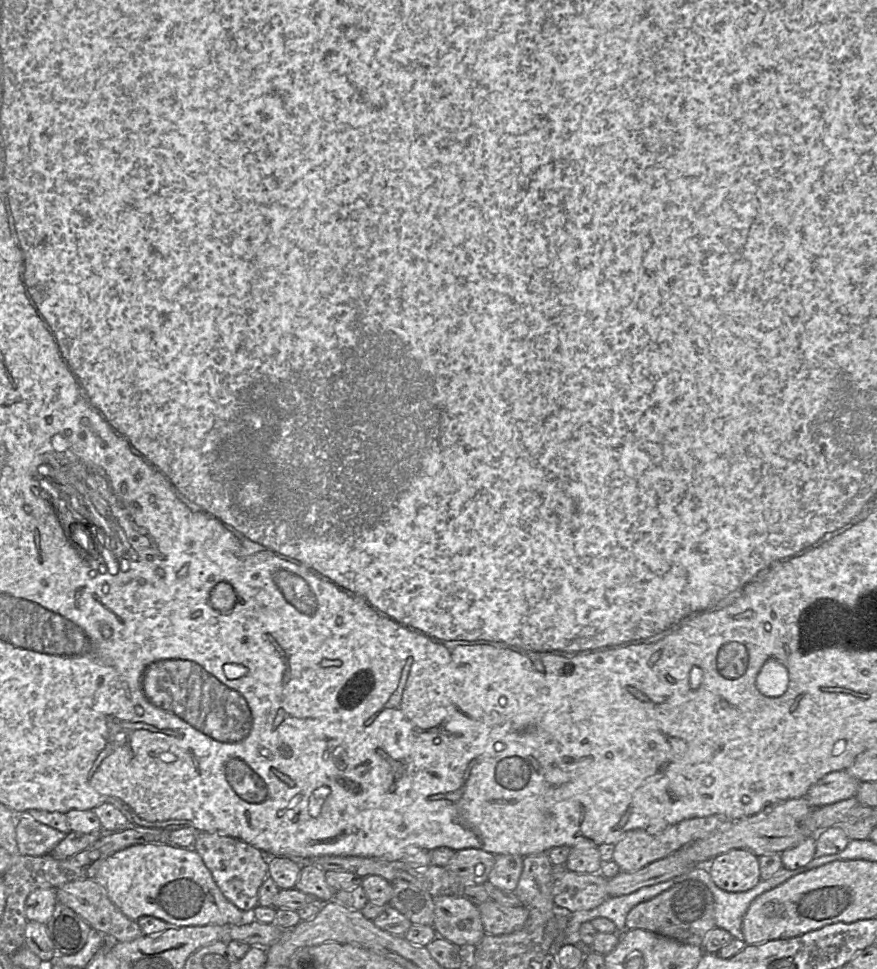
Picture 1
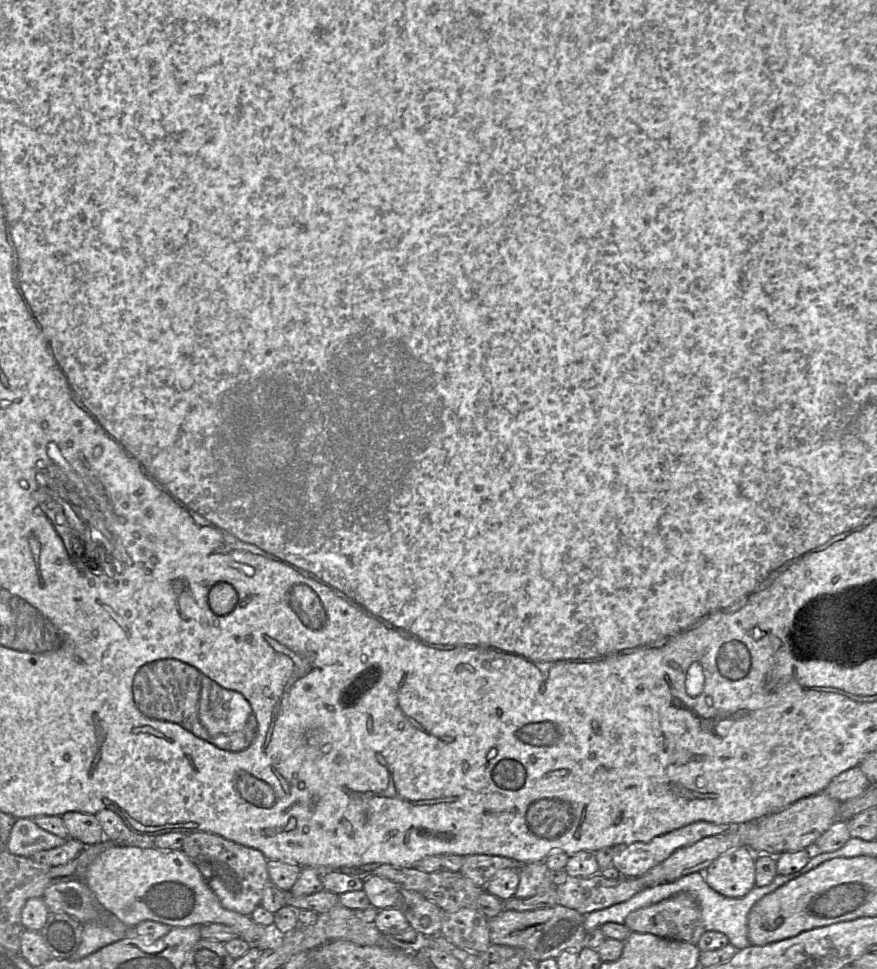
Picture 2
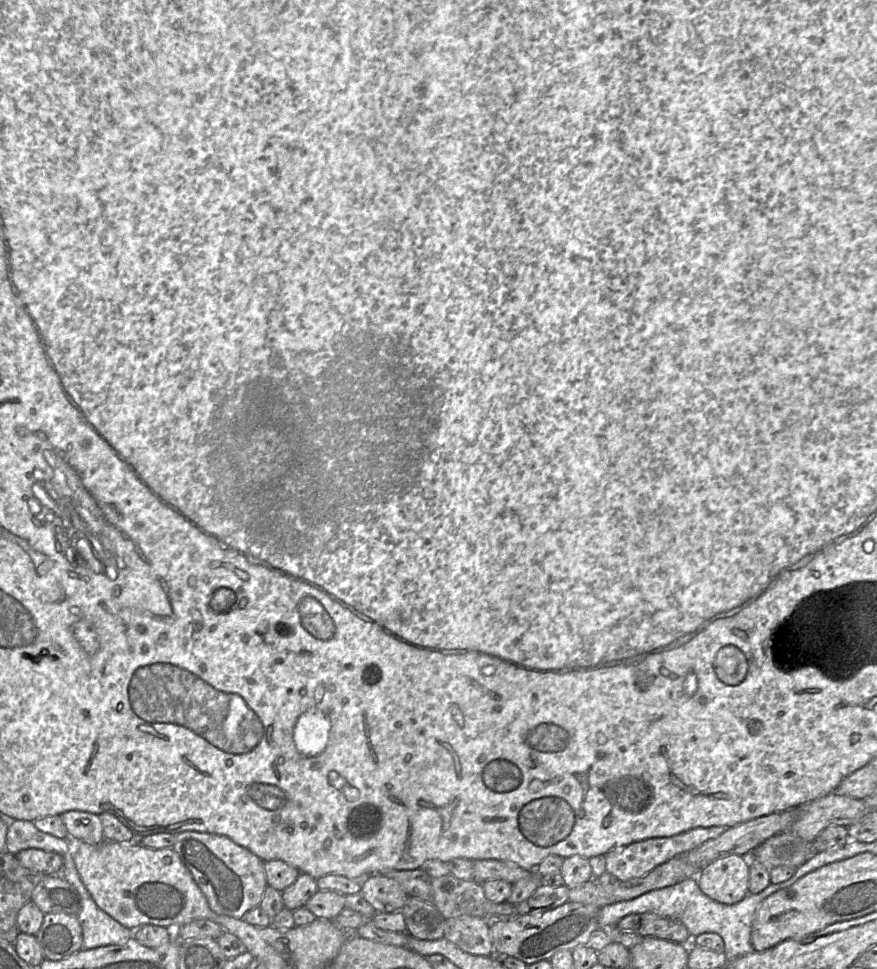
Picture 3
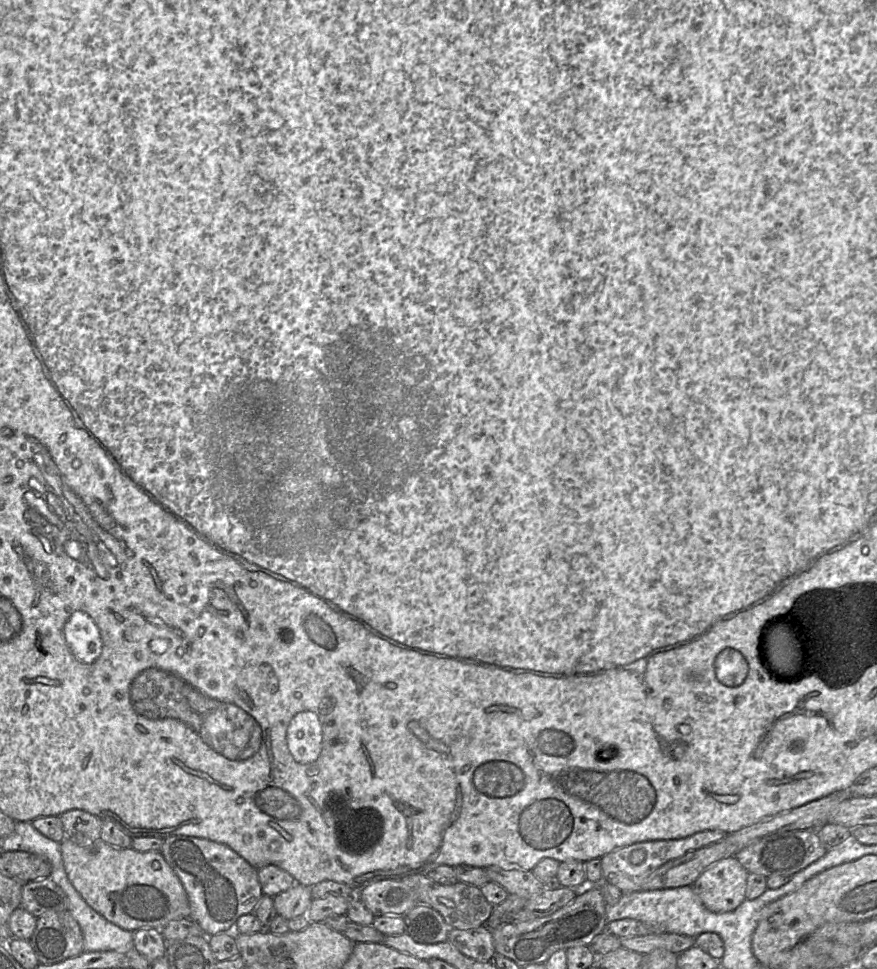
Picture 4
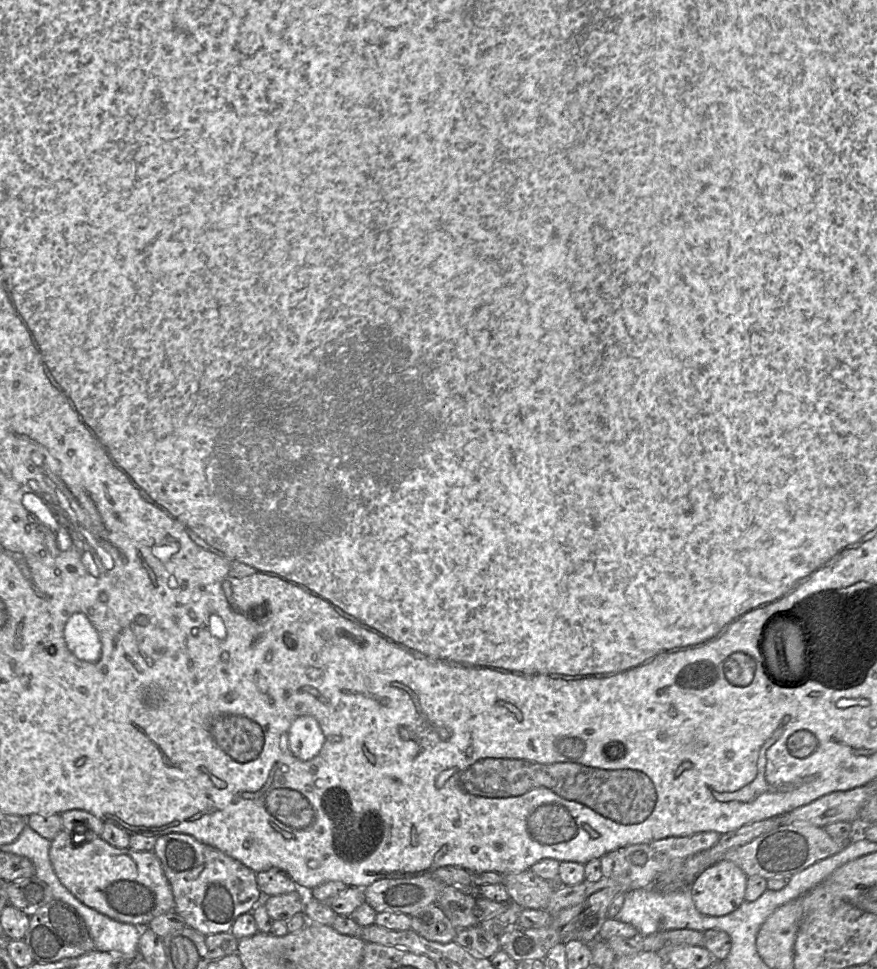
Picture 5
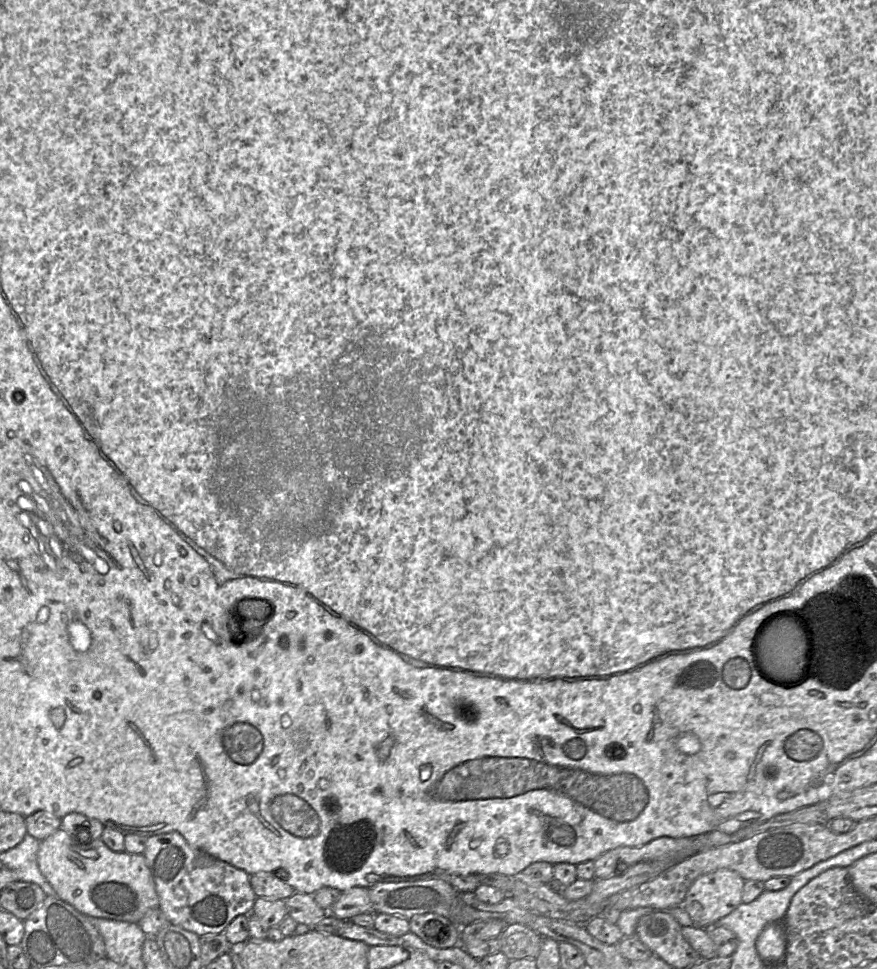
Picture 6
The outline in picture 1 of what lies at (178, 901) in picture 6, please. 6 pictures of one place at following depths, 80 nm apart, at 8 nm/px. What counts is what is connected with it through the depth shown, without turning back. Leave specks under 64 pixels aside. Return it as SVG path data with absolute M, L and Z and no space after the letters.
M209 832L198 835L193 849L201 856L215 883L231 903L246 914L259 905L258 891L268 876L270 857L242 840Z

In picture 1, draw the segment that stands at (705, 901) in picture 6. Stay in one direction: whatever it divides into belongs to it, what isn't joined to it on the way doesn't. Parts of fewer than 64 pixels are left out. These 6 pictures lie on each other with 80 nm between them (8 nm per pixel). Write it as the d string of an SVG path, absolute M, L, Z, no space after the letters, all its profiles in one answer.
M732 849L708 864L713 882L727 892L745 892L761 880L759 857L746 849Z

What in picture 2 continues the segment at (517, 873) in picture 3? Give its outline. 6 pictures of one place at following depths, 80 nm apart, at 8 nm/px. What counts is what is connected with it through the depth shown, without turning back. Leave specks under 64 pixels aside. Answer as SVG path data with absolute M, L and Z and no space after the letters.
M471 854L464 856L463 865L460 869L460 873L472 880L476 885L484 889L486 883L492 878L495 873L504 868L519 868L520 865L515 860L507 857L497 856L497 855L487 855L487 854Z

